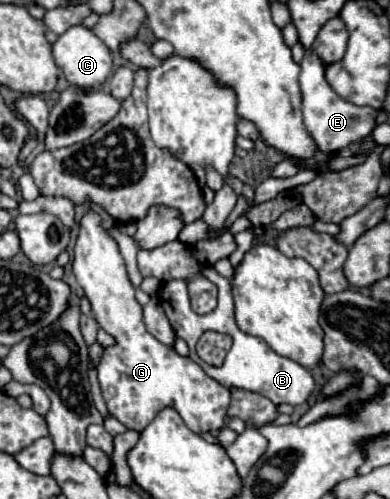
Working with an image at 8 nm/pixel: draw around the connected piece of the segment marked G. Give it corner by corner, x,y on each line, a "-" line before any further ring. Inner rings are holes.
89,212
81,220
73,254
73,272
91,302
93,318
115,338
115,344
105,348
97,368
109,414
129,430
141,432
161,408
171,406
181,414
187,428
197,434
221,430
231,404
231,392
209,378
191,358
179,356
173,348
163,346
147,332
143,308
135,298
135,288
129,282
119,248
107,230
101,228
101,218
95,212

